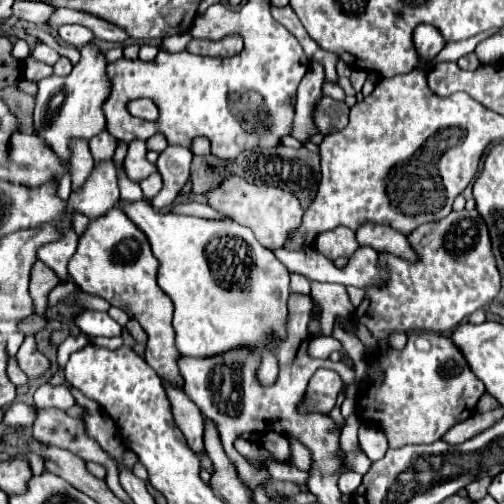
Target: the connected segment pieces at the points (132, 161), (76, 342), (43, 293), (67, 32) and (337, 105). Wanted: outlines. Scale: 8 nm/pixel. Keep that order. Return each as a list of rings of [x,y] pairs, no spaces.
[[[142,140],[132,142],[128,146],[128,154],[124,160],[124,172],[132,182],[142,182],[150,174],[156,172],[156,166],[146,160],[146,144]]]
[[[82,334],[66,338],[66,340],[58,346],[56,366],[58,366],[58,368],[64,368],[64,366],[66,366],[66,362],[68,362],[68,358],[70,358],[70,354],[72,354],[72,352],[76,352],[76,350],[80,350],[80,348],[82,348],[82,346],[86,346],[86,344],[88,344],[88,336],[82,336]]]
[[[38,262],[32,266],[30,272],[30,296],[36,304],[36,314],[44,316],[46,310],[46,300],[48,300],[48,292],[60,282],[60,278],[56,276],[56,272],[52,268],[48,268],[46,264]]]
[[[64,24],[58,28],[58,34],[62,40],[66,40],[68,44],[72,44],[76,48],[82,48],[94,40],[94,34],[88,28],[78,26],[78,24]]]
[[[324,96],[314,110],[314,122],[322,134],[332,134],[348,124],[348,106]]]

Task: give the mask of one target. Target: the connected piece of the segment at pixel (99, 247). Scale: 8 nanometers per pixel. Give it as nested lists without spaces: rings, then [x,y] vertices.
[[[110,208],[104,216],[90,220],[84,234],[78,238],[78,248],[68,262],[68,274],[78,284],[82,292],[94,294],[124,310],[132,320],[136,320],[148,334],[146,362],[156,370],[160,378],[174,380],[182,386],[182,376],[176,366],[180,352],[174,348],[174,330],[170,328],[172,302],[160,292],[156,284],[158,260],[150,252],[150,244],[142,232],[130,222],[130,218],[120,212],[120,208]]]

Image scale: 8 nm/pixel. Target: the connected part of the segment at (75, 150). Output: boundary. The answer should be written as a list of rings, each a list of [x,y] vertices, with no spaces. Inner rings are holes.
[[[74,140],[72,144],[72,164],[70,164],[70,174],[72,174],[72,192],[80,190],[84,182],[88,180],[92,168],[94,168],[94,158],[88,150],[86,140]]]

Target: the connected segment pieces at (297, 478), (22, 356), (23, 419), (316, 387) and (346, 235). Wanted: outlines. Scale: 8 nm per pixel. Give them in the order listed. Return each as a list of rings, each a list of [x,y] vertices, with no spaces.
[[[264,464],[264,466],[276,480],[292,480],[292,482],[300,482],[300,484],[304,484],[304,480],[308,480],[308,474],[300,472],[292,464]]]
[[[32,334],[26,336],[24,344],[20,346],[20,350],[18,350],[18,354],[16,354],[16,362],[18,362],[20,370],[22,370],[28,378],[40,376],[40,374],[44,374],[44,372],[50,368],[48,358],[36,350],[36,340],[34,340]]]
[[[14,402],[4,414],[4,424],[8,424],[8,426],[22,426],[24,430],[30,430],[34,420],[36,420],[36,414],[38,414],[36,408],[28,406],[24,402]]]
[[[318,368],[308,382],[306,398],[298,404],[300,414],[308,412],[330,412],[342,392],[342,380],[334,370]]]
[[[338,226],[334,230],[318,234],[316,240],[314,240],[314,248],[320,254],[324,254],[328,260],[336,260],[340,256],[350,258],[356,252],[358,242],[356,242],[354,232],[350,232],[350,228]]]

